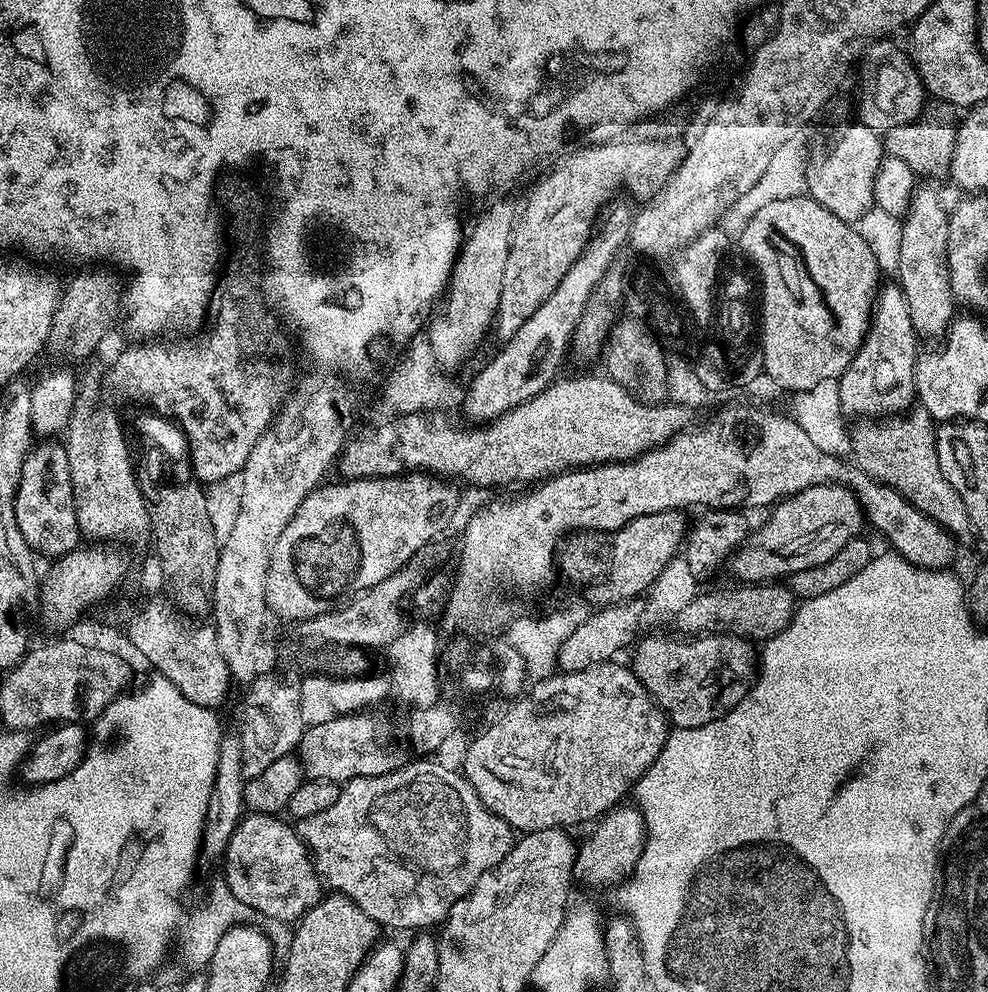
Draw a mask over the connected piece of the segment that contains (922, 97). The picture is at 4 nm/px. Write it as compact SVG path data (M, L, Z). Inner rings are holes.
M881 38L867 45L868 53L865 54L864 65L862 65L860 68L860 105L858 105L856 108L857 114L860 115L857 116L859 123L865 124L866 126L870 126L870 130L874 130L875 132L879 132L881 134L890 131L890 129L894 126L902 126L906 122L910 122L911 120L917 120L920 116L921 110L924 108L926 103L926 93L924 91L924 84L920 80L920 76L916 73L916 65L912 63L911 55L909 55L907 51L899 52L899 50L896 49L890 41L891 39Z

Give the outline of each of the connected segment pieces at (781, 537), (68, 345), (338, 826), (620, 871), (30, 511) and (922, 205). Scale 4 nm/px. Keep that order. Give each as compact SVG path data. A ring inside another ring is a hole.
M842 484L810 486L779 501L771 512L772 517L757 532L755 529L755 547L773 548L779 552L790 550L792 573L830 562L830 558L834 558L846 542L857 539L863 533L860 531L866 528L864 511L860 509L858 498Z
M92 266L89 272L82 272L74 277L69 284L63 285L60 294L60 305L56 307L56 313L52 315L52 329L48 335L48 348L56 356L65 356L68 360L84 360L104 339L108 331L116 322L116 315L122 312L122 280L104 266Z
M416 758L413 764L401 763L400 767L395 768L390 774L359 776L347 781L341 787L338 802L334 802L334 806L330 806L330 810L322 810L322 814L314 814L314 818L306 818L299 825L298 831L308 846L308 851L312 857L312 867L316 869L316 874L321 881L327 887L329 884L332 887L329 889L333 893L350 898L374 923L383 926L385 929L416 928L412 930L432 930L432 927L435 929L437 926L443 925L445 918L448 917L454 906L454 902L458 902L466 893L471 892L473 886L482 878L482 874L486 874L491 868L498 866L502 862L502 858L506 858L506 854L512 849L514 843L513 828L505 820L495 816L490 809L477 802L476 792L473 790L471 782L457 769L455 772L454 769L439 764L436 758ZM456 796L460 796L462 803L474 805L465 816L460 812L455 812L452 808L448 808L444 812L444 804L454 803Z
M617 806L599 817L596 829L576 849L575 875L588 884L619 885L632 875L644 849L644 819L635 806ZM600 824L600 825L599 825Z
M40 442L29 451L16 491L16 517L22 538L26 538L32 551L41 557L59 558L81 547L82 533L76 517L70 466L63 443Z
M924 182L912 195L908 213L902 217L902 240L897 281L906 294L911 325L919 337L941 339L948 331L955 314L956 299L952 292L947 264L949 209L944 209L940 192Z

